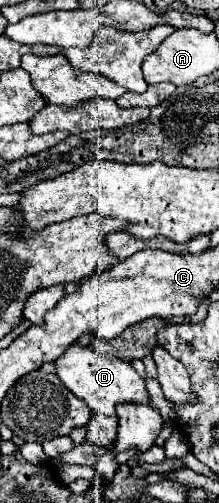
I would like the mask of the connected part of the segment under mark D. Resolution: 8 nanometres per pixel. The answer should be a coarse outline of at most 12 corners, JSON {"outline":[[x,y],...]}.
{"outline":[[73,343],[55,363],[91,413],[149,403],[131,363]]}

